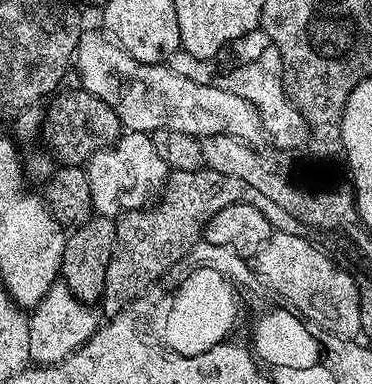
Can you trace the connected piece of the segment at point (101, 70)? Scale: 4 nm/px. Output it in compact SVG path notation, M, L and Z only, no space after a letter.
M86 29L82 33L75 55L75 74L81 77L80 89L91 92L119 116L122 127L135 134L152 135L154 130L174 130L187 132L196 138L207 139L216 134L226 134L231 138L244 139L245 129L254 122L260 123L261 111L251 100L243 100L243 96L235 96L235 92L223 92L223 88L215 88L207 84L195 84L195 80L187 80L169 70L168 65L158 64L152 66L131 57L126 50L110 40L104 33Z

